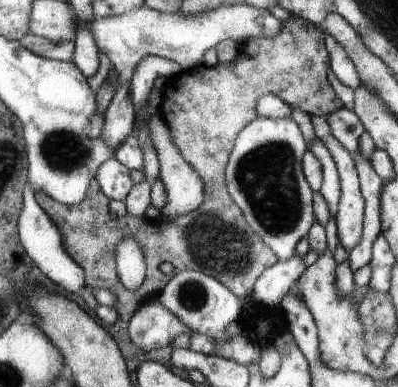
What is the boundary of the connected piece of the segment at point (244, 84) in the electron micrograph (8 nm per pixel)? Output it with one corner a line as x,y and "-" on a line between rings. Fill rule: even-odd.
301,20
281,22
280,25
282,27
274,37
252,38
243,41
238,45
236,59
232,63
217,62
212,67
200,64
198,67
190,69
190,71
183,71
175,77
171,77
161,89
162,99
159,105
159,113
166,122
168,131
170,131
172,145
176,145
176,149
180,151
180,157
198,173
198,177
203,183
203,200
194,211
172,217
172,219
161,217
158,221
150,221
150,219
144,217
132,217
127,213
120,217
112,217
108,207
109,199
100,191
96,179
90,179
86,195
78,205
62,205
62,203
54,201
42,191
34,193
34,200
38,203
38,206
56,225
56,231
60,231
62,245
64,245
66,253
83,270
84,284
91,289
104,288
112,291
116,295
118,305
114,309
122,321
128,321
134,311
142,303
152,299
173,275
184,270
192,270
213,277
242,301
244,315
241,319
243,320
244,331
246,331
244,336
248,342
256,344
256,337
270,335
273,332
276,336
277,332
281,334
280,327
283,326
284,321
280,311
262,310
250,301
250,293
252,293
256,278
267,267
274,265
277,262
277,257
251,232
249,226
244,222
242,212
230,199
226,189
225,165
238,131
244,125
248,125
252,119
256,119
256,99
260,95
272,93
290,107
302,109
308,115
326,117
332,111
340,109
343,104
327,80
326,70
331,68
328,51
325,47
324,32
319,26
-
122,237
134,237
136,243
140,245
142,253
144,253
144,261
146,262
144,281
134,291
126,289
117,278
114,252
116,251
116,243

